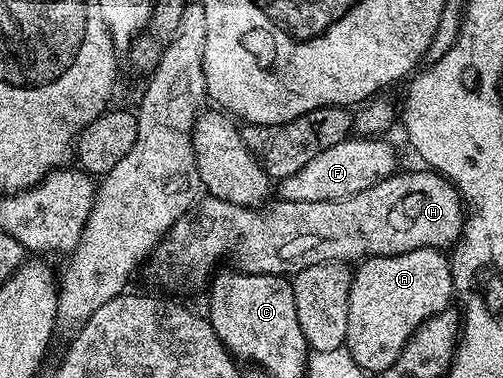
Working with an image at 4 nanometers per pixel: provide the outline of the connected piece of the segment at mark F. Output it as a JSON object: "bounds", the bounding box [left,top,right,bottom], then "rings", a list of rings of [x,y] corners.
{"bounds":[276,136,399,202],"rings":[[[351,136],[332,148],[324,148],[296,176],[281,179],[276,186],[276,194],[284,202],[319,202],[320,200],[340,200],[356,196],[356,192],[372,188],[385,178],[391,178],[399,169],[398,154],[394,146],[382,136]]]}

